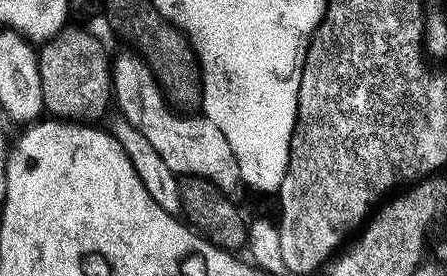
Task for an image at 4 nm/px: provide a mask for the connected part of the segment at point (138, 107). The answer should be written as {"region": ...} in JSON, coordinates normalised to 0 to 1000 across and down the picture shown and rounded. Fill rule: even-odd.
{"region":[[[300,188],[282,192],[260,192],[248,228],[253,370],[275,409],[268,413],[273,438],[315,475],[342,529],[342,551],[378,594],[394,638],[430,630],[468,652],[501,703],[523,707],[523,688],[537,685],[544,641],[539,609],[530,609],[530,565],[521,565],[521,536],[512,536],[512,507],[503,507],[503,478],[459,420],[430,420],[389,395],[367,355],[342,261],[320,214]]]}

